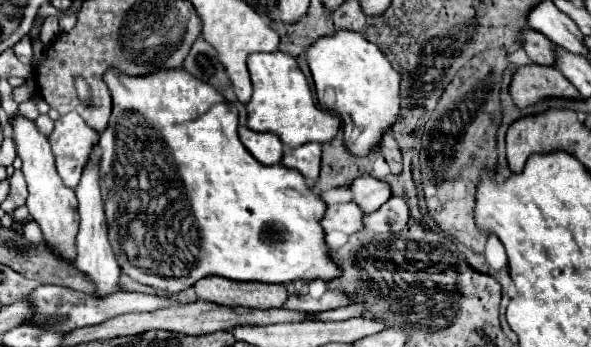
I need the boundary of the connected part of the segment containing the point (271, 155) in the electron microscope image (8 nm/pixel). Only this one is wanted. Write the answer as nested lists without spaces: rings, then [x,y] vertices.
[[[246,126],[238,128],[238,136],[240,142],[250,150],[250,154],[262,162],[262,164],[278,164],[282,154],[284,154],[284,146],[280,142],[278,136],[270,134],[270,132],[254,132]]]

